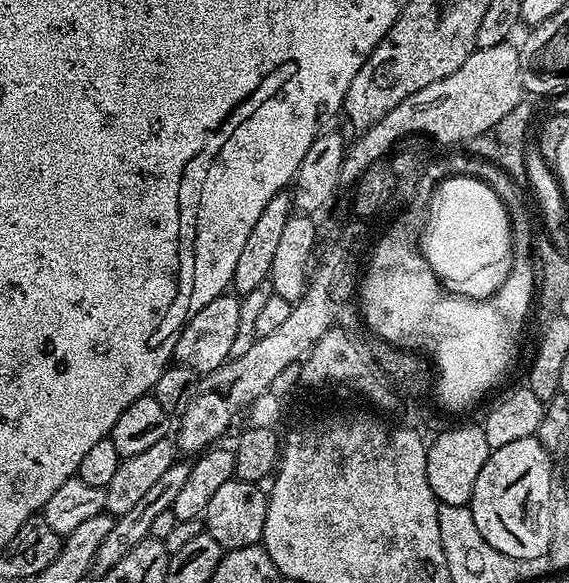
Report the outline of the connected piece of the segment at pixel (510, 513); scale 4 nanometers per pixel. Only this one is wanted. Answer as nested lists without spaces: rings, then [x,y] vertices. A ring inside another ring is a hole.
[[[538,435],[517,438],[506,446],[493,448],[473,490],[469,507],[481,538],[501,550],[509,558],[520,562],[544,559],[551,551],[551,524],[549,522],[549,478],[552,453],[541,446]]]

